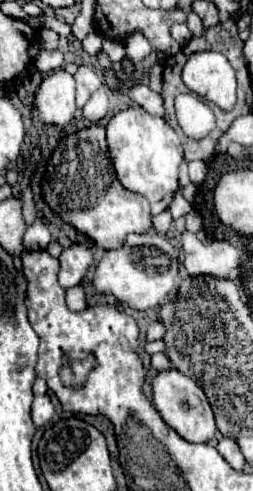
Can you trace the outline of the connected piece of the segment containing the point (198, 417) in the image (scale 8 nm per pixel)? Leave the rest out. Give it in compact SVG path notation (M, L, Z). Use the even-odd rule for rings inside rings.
M177 369L159 371L153 377L151 393L153 393L153 399L151 399L153 407L159 411L163 421L171 429L175 429L183 439L187 439L191 443L207 443L207 441L213 439L213 435L217 431L213 411L211 411L211 405L207 403L207 397L205 397L203 389L193 379L179 373Z

